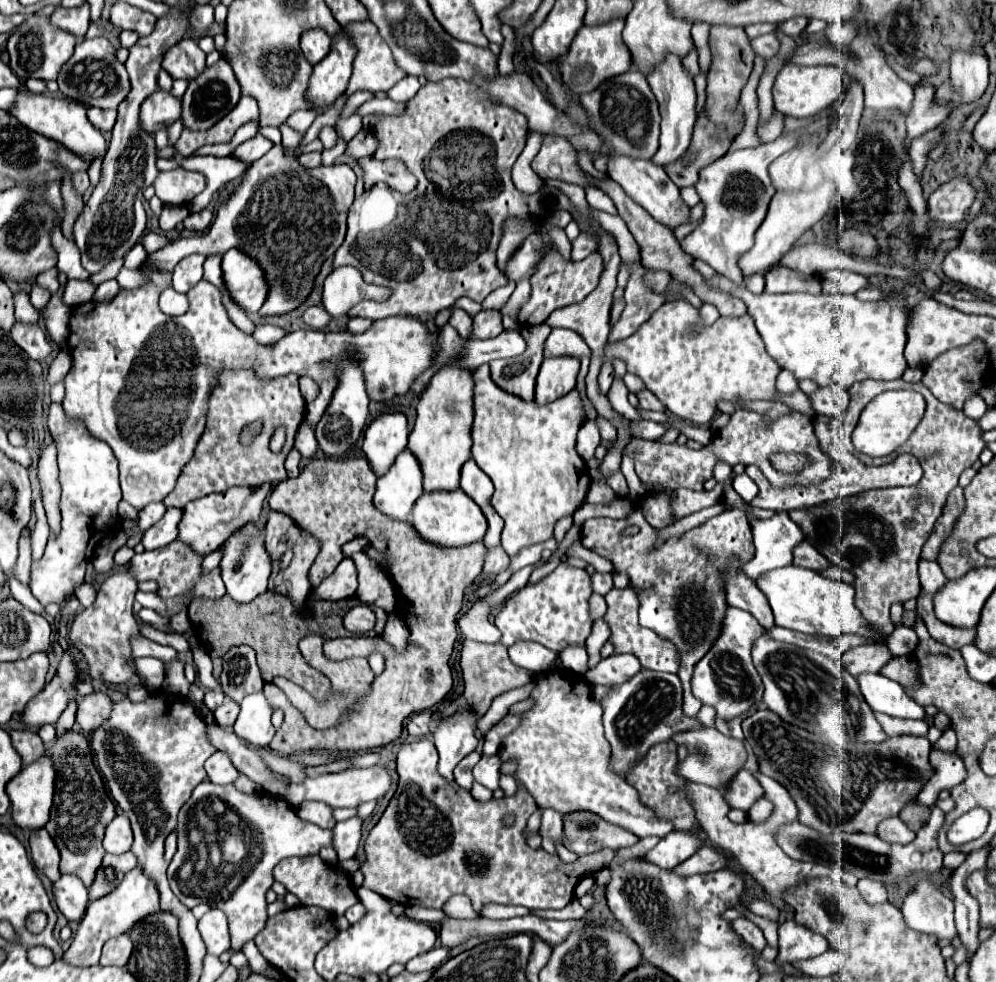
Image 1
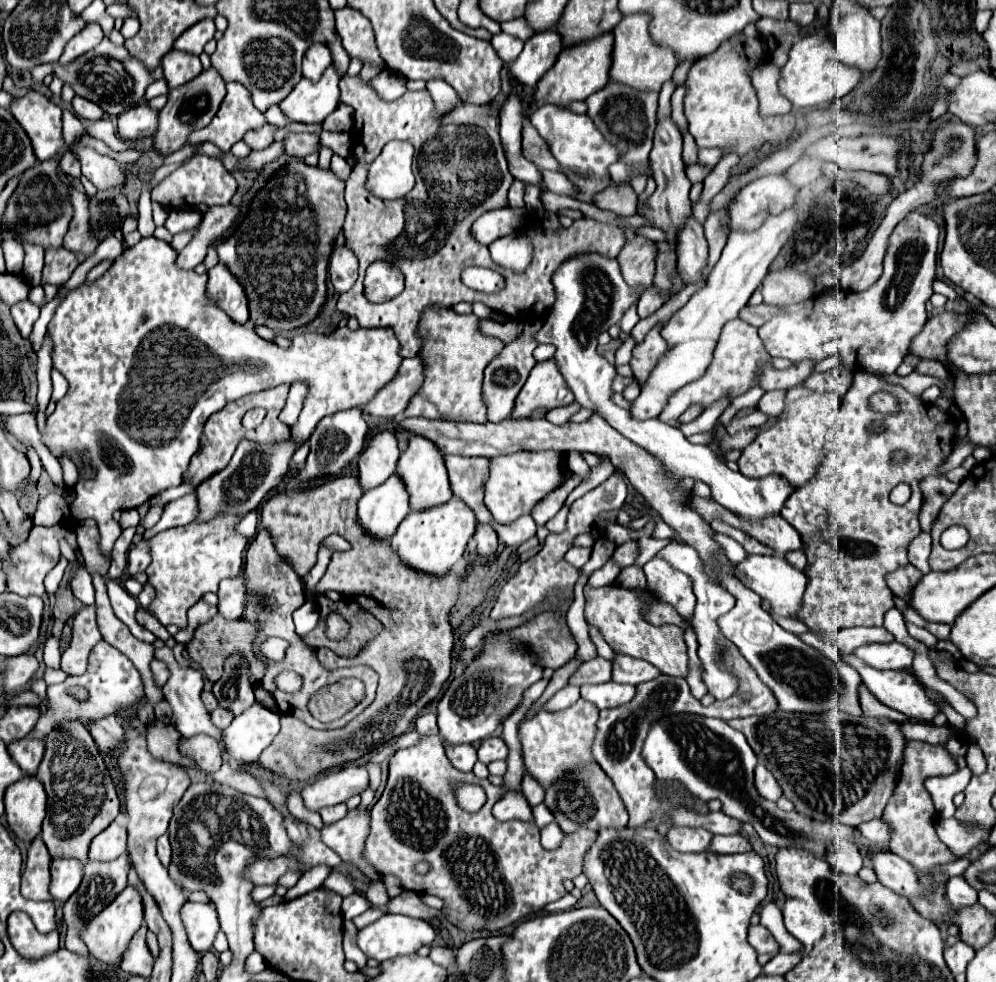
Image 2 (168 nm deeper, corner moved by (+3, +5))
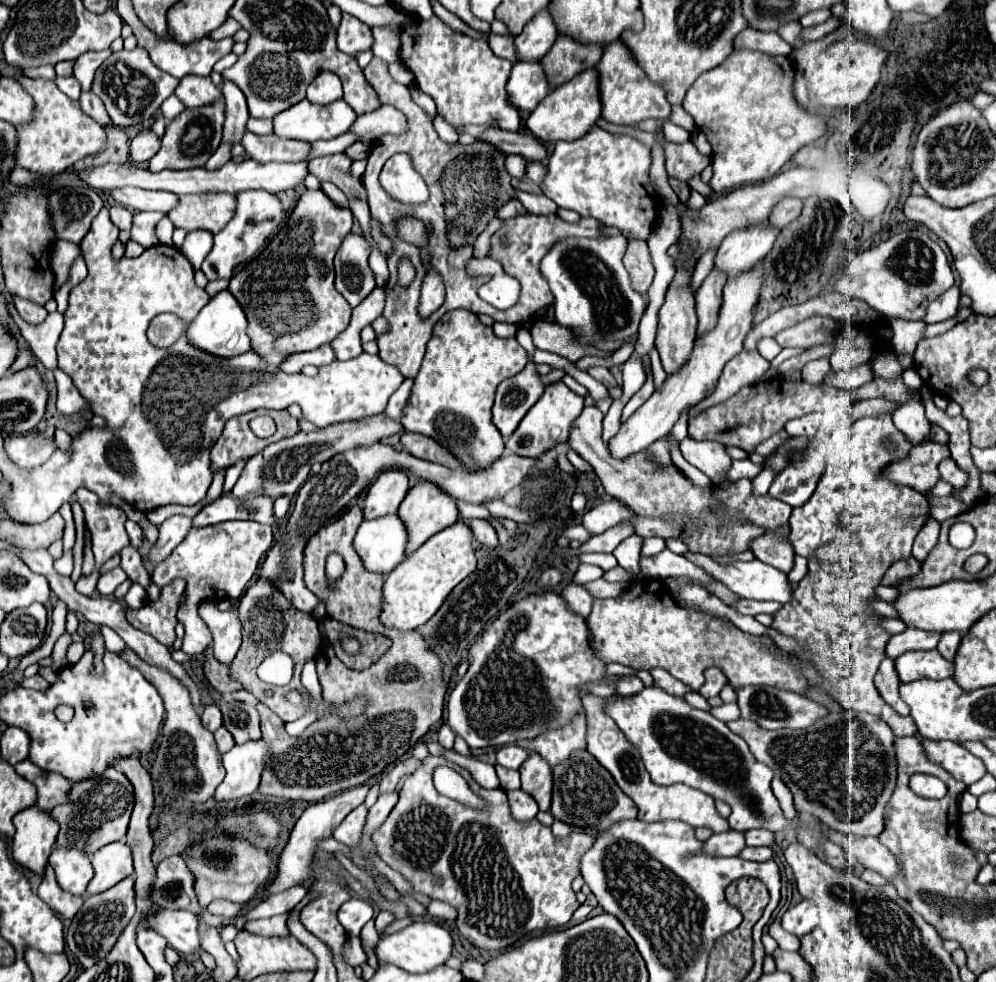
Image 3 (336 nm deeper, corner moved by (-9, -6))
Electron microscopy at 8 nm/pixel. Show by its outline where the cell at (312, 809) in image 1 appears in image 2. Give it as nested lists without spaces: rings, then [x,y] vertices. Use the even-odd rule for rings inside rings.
[[[346,804],[326,806],[326,808],[322,808],[322,810],[320,810],[320,816],[322,816],[322,822],[324,822],[324,824],[332,824],[332,822],[336,822],[336,820],[344,818],[346,814],[348,814],[348,808],[346,808]]]

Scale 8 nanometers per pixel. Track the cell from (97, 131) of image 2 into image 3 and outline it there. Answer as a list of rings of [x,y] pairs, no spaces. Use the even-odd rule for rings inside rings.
[[[18,75],[16,81],[34,99],[32,121],[24,125],[16,125],[16,133],[18,133],[16,165],[40,175],[58,175],[70,169],[78,159],[90,153],[104,151],[106,133],[102,125],[98,125],[92,117],[84,115],[78,101],[66,97],[52,81],[46,79],[30,79]]]

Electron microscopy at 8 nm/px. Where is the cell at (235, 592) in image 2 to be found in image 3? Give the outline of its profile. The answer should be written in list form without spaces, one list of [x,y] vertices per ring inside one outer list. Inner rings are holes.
[[[208,601],[200,603],[200,617],[208,625],[212,633],[212,653],[214,657],[228,665],[232,663],[234,655],[238,653],[240,641],[242,641],[242,631],[240,631],[240,621],[238,621],[238,611],[230,609],[226,613],[214,611]]]

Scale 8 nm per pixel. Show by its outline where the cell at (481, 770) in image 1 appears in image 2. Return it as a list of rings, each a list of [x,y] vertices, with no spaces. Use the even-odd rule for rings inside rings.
[[[498,736],[486,738],[478,748],[478,760],[482,764],[490,764],[494,760],[504,760],[506,756],[508,756],[508,748],[502,742],[502,738],[498,738]]]

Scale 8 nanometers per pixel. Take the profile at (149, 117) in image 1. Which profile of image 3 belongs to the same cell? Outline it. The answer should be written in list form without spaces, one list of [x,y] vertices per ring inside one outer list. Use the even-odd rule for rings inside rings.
[[[150,129],[140,131],[130,143],[130,159],[132,163],[138,163],[138,165],[146,163],[158,153],[158,149],[160,149],[160,139]]]

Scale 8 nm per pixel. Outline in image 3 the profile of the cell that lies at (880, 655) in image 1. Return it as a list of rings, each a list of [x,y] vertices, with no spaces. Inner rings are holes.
[[[936,649],[912,651],[902,653],[896,659],[896,671],[902,683],[910,683],[916,679],[946,679],[952,677],[952,661],[946,661]]]

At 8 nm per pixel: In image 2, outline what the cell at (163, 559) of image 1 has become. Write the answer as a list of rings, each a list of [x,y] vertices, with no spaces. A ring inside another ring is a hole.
[[[224,516],[224,518],[216,518],[212,522],[206,522],[206,524],[192,522],[188,526],[178,526],[178,528],[172,528],[172,530],[164,530],[164,532],[156,534],[152,540],[148,540],[150,554],[152,554],[152,562],[148,566],[148,583],[156,590],[156,596],[154,596],[152,604],[148,606],[148,610],[152,612],[152,616],[162,626],[176,624],[178,628],[184,628],[188,608],[194,606],[204,594],[216,592],[222,578],[230,578],[230,576],[236,576],[240,572],[242,554],[246,550],[248,538],[234,534],[234,524],[238,520],[240,518],[236,518],[236,516]]]

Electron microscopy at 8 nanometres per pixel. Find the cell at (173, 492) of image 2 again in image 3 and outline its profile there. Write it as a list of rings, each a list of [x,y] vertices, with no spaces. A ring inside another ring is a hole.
[[[241,460],[236,464],[226,469],[224,480],[224,491],[230,491],[234,487],[236,481],[241,475],[241,472],[246,464],[246,460]]]

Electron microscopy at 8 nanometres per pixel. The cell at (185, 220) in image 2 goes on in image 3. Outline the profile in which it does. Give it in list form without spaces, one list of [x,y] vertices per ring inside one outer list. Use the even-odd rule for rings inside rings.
[[[192,231],[192,233],[186,235],[186,241],[184,241],[180,251],[186,255],[186,259],[198,271],[204,257],[210,253],[210,249],[212,249],[212,233],[208,233],[208,231]]]

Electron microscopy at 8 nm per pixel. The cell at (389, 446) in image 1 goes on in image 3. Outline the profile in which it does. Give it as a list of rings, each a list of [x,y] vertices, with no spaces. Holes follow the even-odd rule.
[[[398,469],[380,473],[370,485],[364,499],[364,519],[376,519],[392,515],[408,493],[408,475]]]

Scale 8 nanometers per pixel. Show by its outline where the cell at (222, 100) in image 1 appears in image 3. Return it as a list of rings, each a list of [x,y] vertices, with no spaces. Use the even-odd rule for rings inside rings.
[[[224,99],[222,103],[216,105],[206,105],[206,107],[196,107],[196,109],[186,109],[182,111],[168,127],[166,135],[162,137],[160,151],[150,159],[148,169],[152,173],[164,171],[164,169],[194,169],[194,167],[204,167],[208,157],[218,149],[220,139],[222,139],[222,123],[224,123]]]

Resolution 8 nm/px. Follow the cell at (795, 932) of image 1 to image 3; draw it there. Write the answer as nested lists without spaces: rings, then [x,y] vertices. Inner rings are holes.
[[[800,901],[782,915],[782,927],[796,937],[810,933],[818,925],[818,907],[814,901]]]

